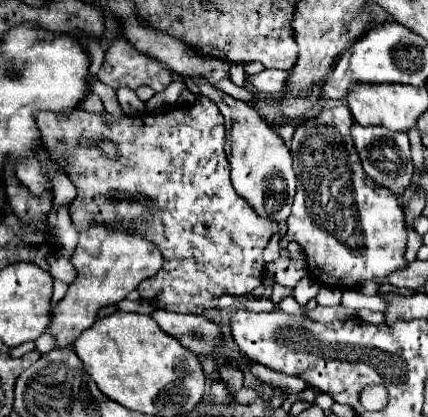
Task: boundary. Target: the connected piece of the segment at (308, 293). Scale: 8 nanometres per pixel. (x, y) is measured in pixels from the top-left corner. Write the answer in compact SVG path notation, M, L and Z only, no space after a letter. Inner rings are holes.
M307 275L294 288L294 297L300 305L305 305L309 300L317 296L320 287L321 283L313 281L311 276Z

